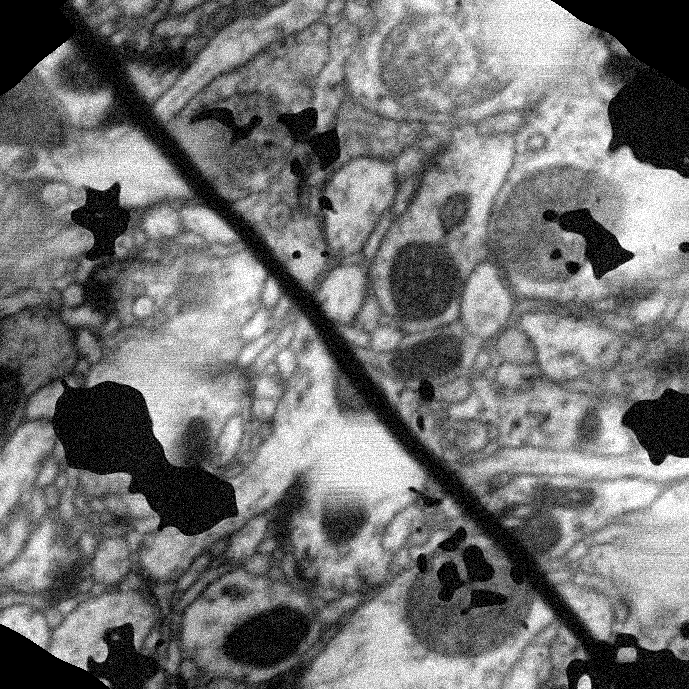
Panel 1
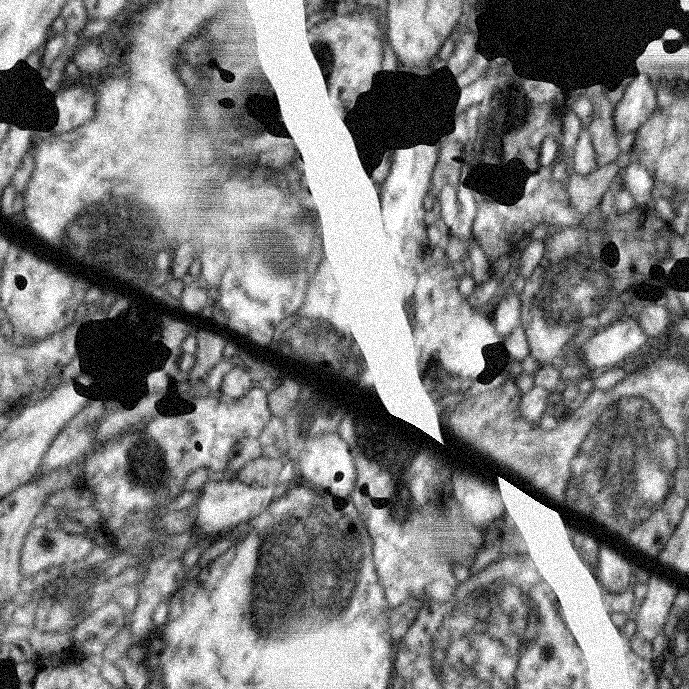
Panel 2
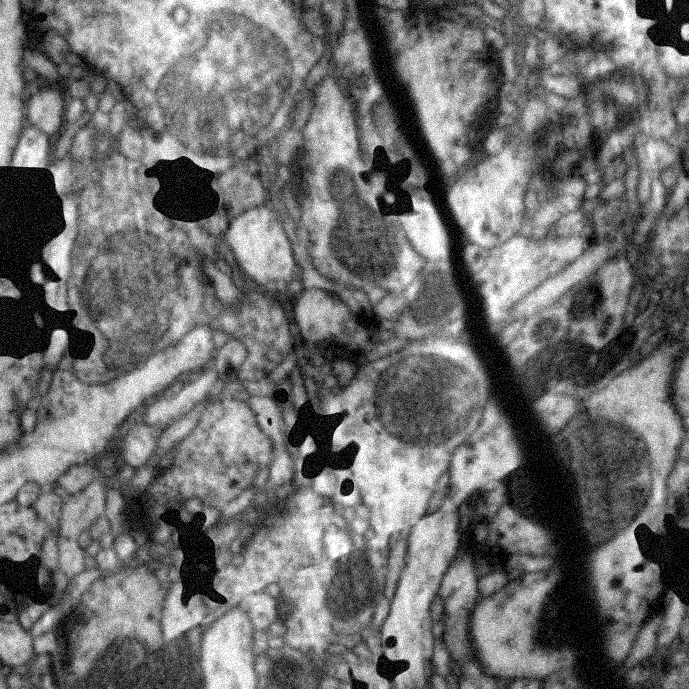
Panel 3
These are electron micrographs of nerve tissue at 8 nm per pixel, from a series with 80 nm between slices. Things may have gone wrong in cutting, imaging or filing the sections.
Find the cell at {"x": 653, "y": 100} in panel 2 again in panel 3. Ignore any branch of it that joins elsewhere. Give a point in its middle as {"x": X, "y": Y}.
{"x": 181, "y": 615}

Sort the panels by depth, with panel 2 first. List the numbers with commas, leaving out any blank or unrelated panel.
2, 1, 3

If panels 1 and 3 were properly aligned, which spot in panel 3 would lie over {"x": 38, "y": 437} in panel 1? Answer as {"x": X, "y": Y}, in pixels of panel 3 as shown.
{"x": 228, "y": 644}

